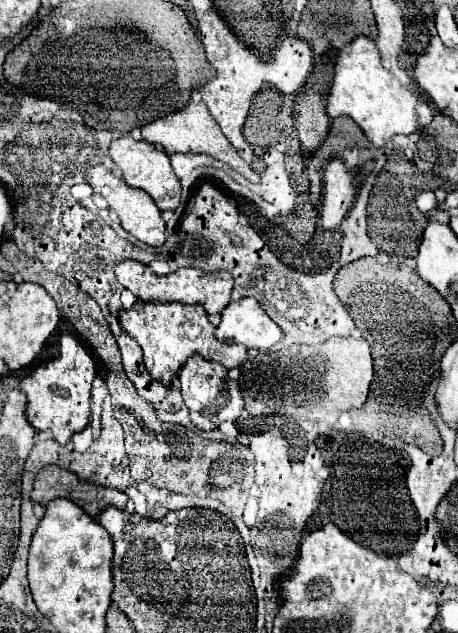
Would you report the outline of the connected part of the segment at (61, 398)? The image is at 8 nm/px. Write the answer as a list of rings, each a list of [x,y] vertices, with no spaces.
[[[74,336],[60,340],[60,356],[38,366],[32,376],[20,380],[18,388],[28,396],[26,416],[36,430],[52,430],[58,444],[66,444],[72,434],[90,422],[90,386],[96,376],[96,364]]]

